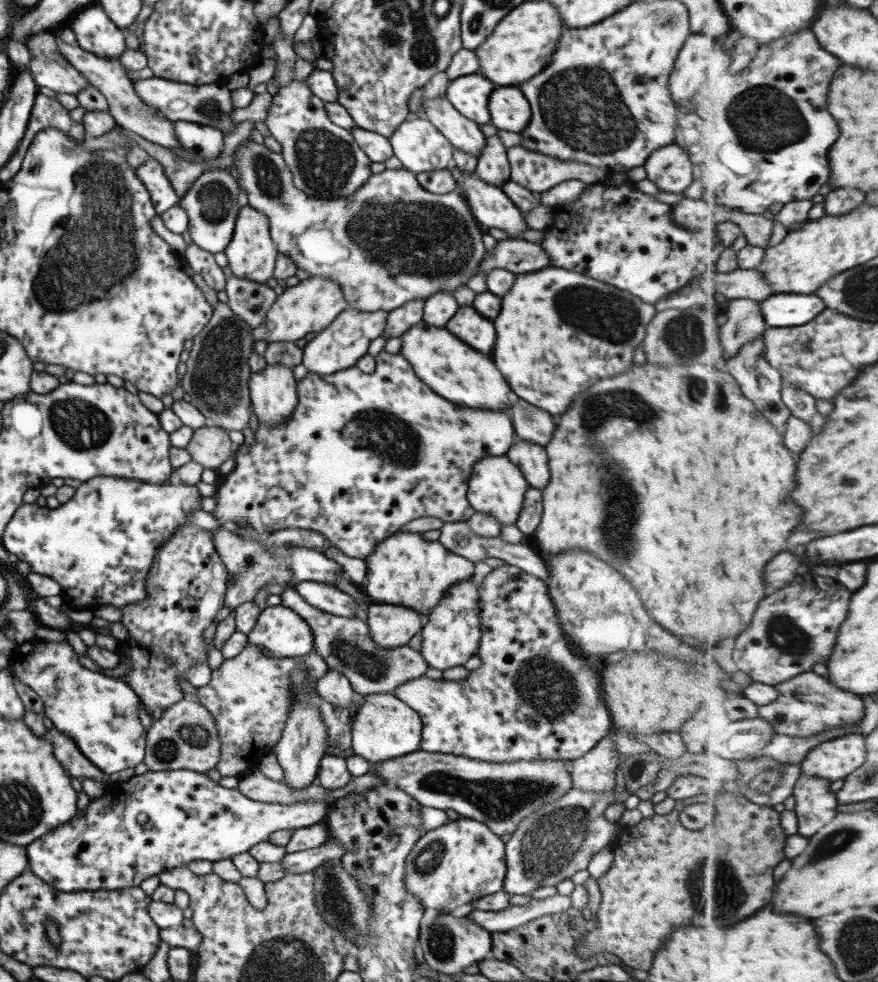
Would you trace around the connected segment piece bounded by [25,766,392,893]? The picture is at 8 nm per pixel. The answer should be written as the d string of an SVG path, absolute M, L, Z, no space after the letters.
M371 766L365 774L362 774L362 776L355 776L351 782L348 782L347 786L342 786L337 790L330 791L327 798L324 798L323 800L306 800L292 804L280 804L254 801L253 799L242 795L236 788L223 788L218 783L214 782L214 780L210 779L207 773L197 773L193 770L186 769L156 772L149 770L144 774L133 775L128 781L113 785L103 796L90 802L84 810L77 810L76 815L74 815L74 817L68 822L50 829L49 833L42 835L40 838L34 840L34 842L28 844L28 846L25 846L26 856L29 869L38 876L38 878L41 878L46 884L49 884L56 890L74 893L88 890L120 890L130 888L130 886L139 887L142 880L146 880L146 878L153 876L160 876L161 872L164 872L164 870L174 870L174 868L182 868L182 866L187 867L188 862L216 862L217 860L231 859L233 856L236 856L236 854L242 854L242 852L249 852L253 846L256 846L259 842L266 841L267 838L277 830L295 831L299 828L306 828L307 826L322 823L326 819L328 810L330 810L330 806L332 806L332 802L338 801L340 798L346 797L348 794L363 794L368 790L382 786L392 787L392 785L385 785L385 782L382 781L382 777L378 777L378 775L372 771Z

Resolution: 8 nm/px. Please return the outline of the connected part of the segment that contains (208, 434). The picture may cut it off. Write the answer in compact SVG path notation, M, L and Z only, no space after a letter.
M204 426L194 431L185 450L191 460L204 468L218 470L219 466L232 455L233 442L228 432L220 427Z

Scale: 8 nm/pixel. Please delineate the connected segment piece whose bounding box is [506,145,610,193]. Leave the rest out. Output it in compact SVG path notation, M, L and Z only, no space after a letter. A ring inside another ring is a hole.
M521 145L509 147L506 152L508 152L508 162L511 166L510 180L534 193L547 192L556 184L570 180L580 180L589 186L598 184L604 182L610 173L609 169L590 166L590 164L584 164L584 162L574 162L574 160L564 162L564 160L556 160L556 158L550 158L550 156L544 156L544 154L538 154L538 152L528 152Z

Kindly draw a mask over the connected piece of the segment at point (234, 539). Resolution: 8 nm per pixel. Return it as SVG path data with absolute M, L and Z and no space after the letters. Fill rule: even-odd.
M221 527L218 530L209 531L216 552L220 555L228 571L226 596L224 597L224 607L227 607L228 610L234 610L246 602L253 602L258 589L270 581L285 587L293 585L294 579L292 578L292 570L290 570L290 562L288 562L288 555L290 555L288 549L290 547L298 545L322 553L331 547L329 539L310 529L287 528L277 530L272 534L262 533L260 541L238 536L230 530L230 527Z

